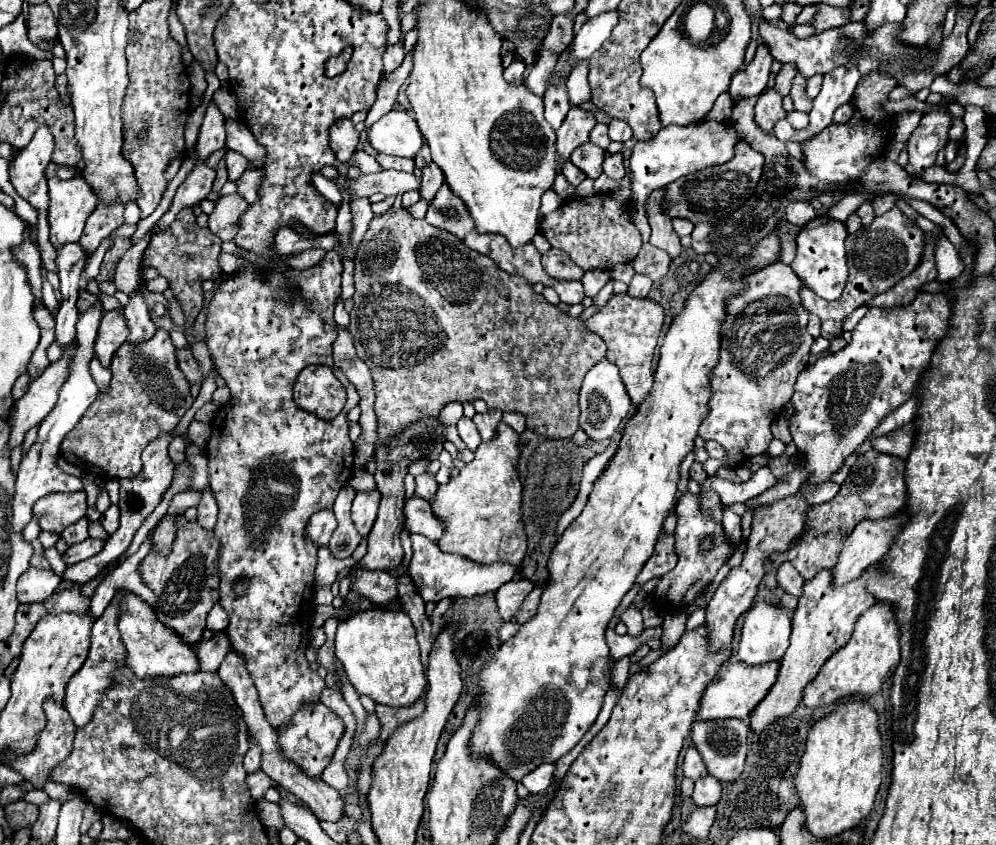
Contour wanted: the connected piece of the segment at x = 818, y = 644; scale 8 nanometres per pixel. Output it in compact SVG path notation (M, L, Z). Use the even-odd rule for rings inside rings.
M875 562L857 580L851 580L843 586L835 586L831 570L821 570L821 572L817 572L817 576L813 580L803 584L803 594L799 598L799 606L793 612L791 644L789 644L785 656L779 660L777 682L771 686L771 690L759 702L759 706L751 712L751 728L755 732L761 732L773 720L787 716L795 710L795 706L801 702L803 688L817 676L819 668L829 660L829 656L847 644L857 618L867 608L877 604L875 596L865 590L865 582L875 576L881 576L881 574L883 574L881 564Z

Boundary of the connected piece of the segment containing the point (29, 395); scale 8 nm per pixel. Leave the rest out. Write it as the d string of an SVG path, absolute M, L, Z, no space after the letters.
M73 340L73 342L69 342L69 344L63 348L63 356L61 356L61 360L49 364L49 366L45 368L45 372L43 372L37 380L33 380L33 382L29 384L29 390L25 392L25 396L19 398L19 400L15 400L15 406L13 406L13 410L9 412L9 418L7 418L7 422L11 424L11 436L9 436L9 442L7 442L11 450L17 448L17 446L23 442L25 432L27 432L29 428L39 426L41 420L53 410L53 406L55 406L57 398L59 398L59 388L61 388L61 386L65 384L65 380L69 378L71 354L73 354L75 350L77 350L77 344L75 344L75 340Z

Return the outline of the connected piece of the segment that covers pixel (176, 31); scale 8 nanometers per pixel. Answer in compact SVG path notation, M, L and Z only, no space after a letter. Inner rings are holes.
M176 5L172 6L172 9L170 10L169 17L168 17L168 23L169 23L169 29L170 29L171 36L173 36L173 38L182 47L185 47L186 49L189 50L186 37L185 37L184 27L179 21L178 16L176 14Z

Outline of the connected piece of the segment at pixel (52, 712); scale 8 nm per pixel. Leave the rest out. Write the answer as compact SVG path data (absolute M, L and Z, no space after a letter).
M47 698L45 704L43 704L43 710L45 710L45 716L47 716L47 726L41 730L39 738L37 738L37 746L33 752L27 752L27 754L17 754L17 752L3 752L1 756L1 764L9 766L11 770L19 772L27 782L33 784L33 788L41 790L45 782L49 782L49 774L51 770L57 766L57 762L65 760L71 752L71 744L73 744L73 736L75 736L75 728L73 728L73 722L69 720L69 712L65 712L63 704L55 702L53 698Z

